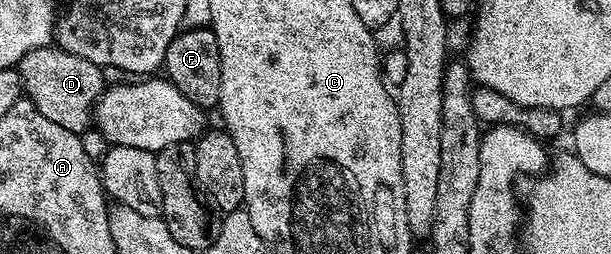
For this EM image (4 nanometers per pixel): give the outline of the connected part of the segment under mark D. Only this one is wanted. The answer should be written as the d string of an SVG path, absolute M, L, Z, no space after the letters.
M51 44L23 54L16 69L22 77L25 97L34 103L40 116L79 136L85 135L86 129L91 129L94 108L104 89L103 67Z

